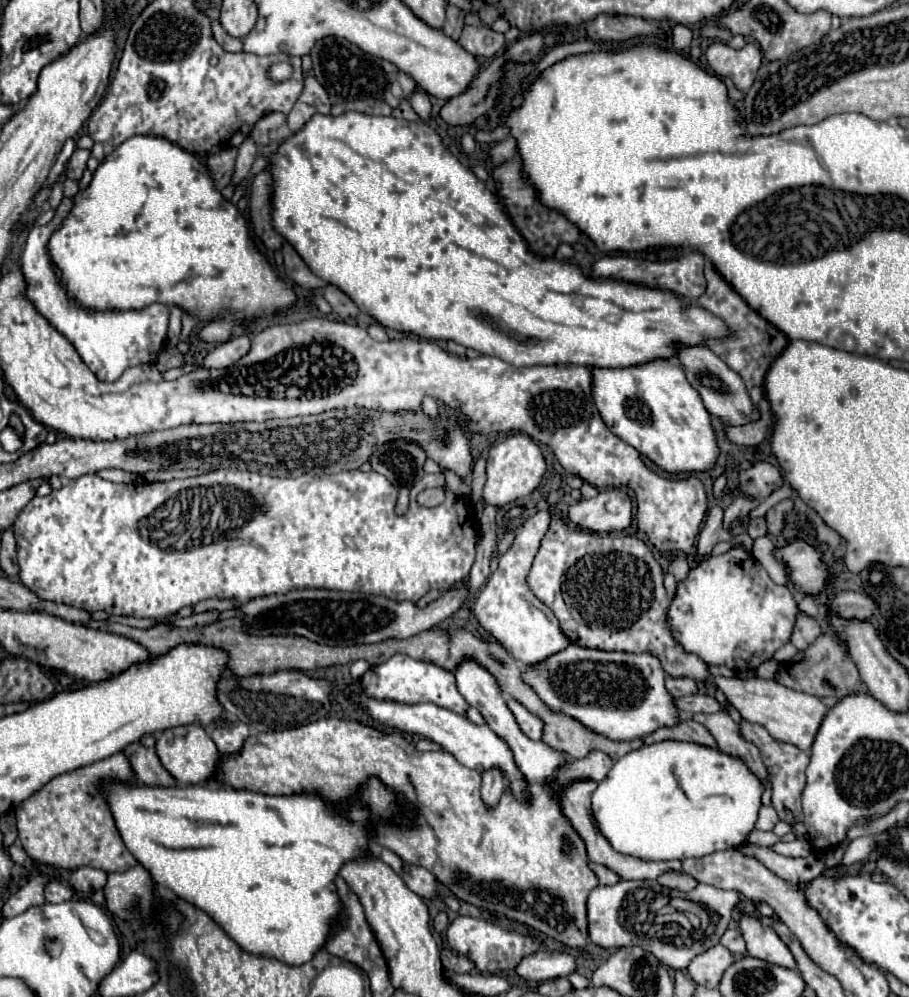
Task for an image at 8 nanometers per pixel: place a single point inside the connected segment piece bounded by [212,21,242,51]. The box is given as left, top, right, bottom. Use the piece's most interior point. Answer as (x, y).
(229, 43)

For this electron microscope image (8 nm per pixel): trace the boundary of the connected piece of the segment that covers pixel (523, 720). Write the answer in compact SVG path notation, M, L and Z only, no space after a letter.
M506 695L506 703L508 703L508 707L512 709L512 713L514 713L520 729L522 729L528 737L532 737L534 741L538 741L538 739L542 737L542 727L544 727L542 719L540 719L536 713L532 713L530 709L526 709L526 707L524 707L520 701L516 701L514 697L508 697L508 695Z

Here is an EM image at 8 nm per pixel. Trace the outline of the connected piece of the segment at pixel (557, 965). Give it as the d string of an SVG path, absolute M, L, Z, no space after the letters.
M536 951L524 957L516 969L522 979L526 981L550 981L556 977L566 977L576 971L576 961L568 953L554 953L554 951Z

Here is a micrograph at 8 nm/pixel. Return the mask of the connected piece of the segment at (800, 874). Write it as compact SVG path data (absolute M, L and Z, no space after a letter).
M744 843L740 847L740 851L744 855L752 855L756 857L760 863L764 863L770 871L774 871L778 877L782 877L784 881L792 883L792 885L804 885L808 881L812 881L814 877L818 875L824 875L824 873L838 873L838 875L844 875L846 873L846 867L838 865L838 867L828 867L824 863L824 857L816 855L816 853L810 853L806 859L804 857L798 857L798 859L792 859L792 857L782 857L778 853L774 853L770 847L756 847L752 843Z

